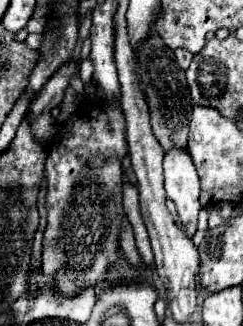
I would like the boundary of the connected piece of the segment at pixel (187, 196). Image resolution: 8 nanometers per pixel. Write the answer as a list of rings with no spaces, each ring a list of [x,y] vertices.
[[[175,147],[165,153],[163,175],[167,199],[175,203],[179,221],[185,225],[185,233],[193,237],[197,231],[197,213],[201,209],[201,203],[199,203],[199,175],[187,149]]]

